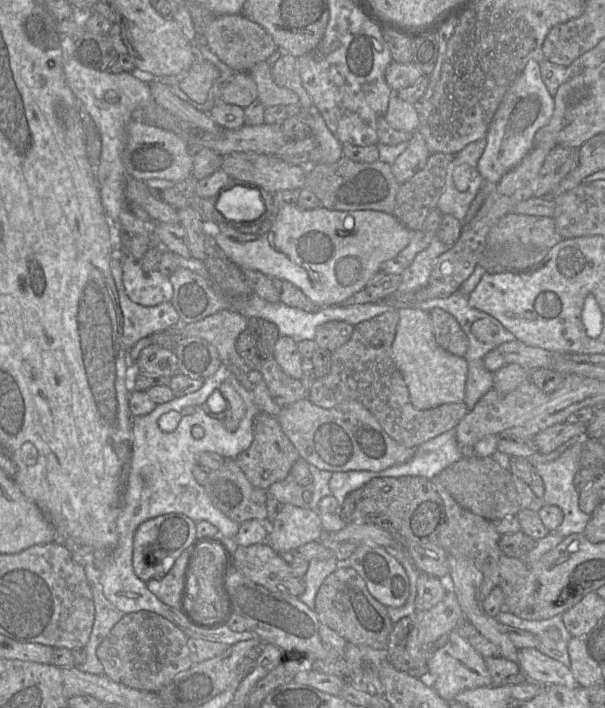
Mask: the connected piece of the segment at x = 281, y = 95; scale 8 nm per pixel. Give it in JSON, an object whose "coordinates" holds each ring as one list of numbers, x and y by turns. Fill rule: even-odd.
{"coordinates":[[266,61,259,62,249,70,257,85,258,99,265,108,278,105,299,105,299,97,290,89,278,86]]}

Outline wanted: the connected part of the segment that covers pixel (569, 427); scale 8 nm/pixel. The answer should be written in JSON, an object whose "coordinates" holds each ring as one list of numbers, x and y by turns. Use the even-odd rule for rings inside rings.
{"coordinates":[[564,422,550,426,532,438,538,452,548,454,573,437,585,436,587,434,586,431,587,424,585,423]]}

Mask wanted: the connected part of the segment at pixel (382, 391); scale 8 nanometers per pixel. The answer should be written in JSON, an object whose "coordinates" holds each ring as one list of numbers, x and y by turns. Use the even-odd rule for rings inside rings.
{"coordinates":[[393,310,354,326,350,339,332,352,329,373,315,381,308,391,308,398,314,405,324,409,343,401,356,400,369,410,391,438,403,446,416,448,455,429,469,410,464,401,425,410,413,406,403,375,392,358,398,322,398,310]]}

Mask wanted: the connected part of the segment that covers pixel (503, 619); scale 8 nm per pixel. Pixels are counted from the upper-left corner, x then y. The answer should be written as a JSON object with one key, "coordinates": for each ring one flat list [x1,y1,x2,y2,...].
{"coordinates":[[507,611,501,617,495,617,500,623,529,631,539,639,538,650,571,669,568,643,573,636,566,629,562,614,544,620,525,620]]}

